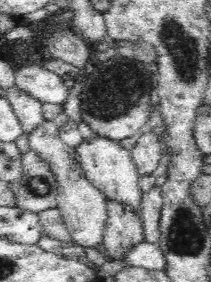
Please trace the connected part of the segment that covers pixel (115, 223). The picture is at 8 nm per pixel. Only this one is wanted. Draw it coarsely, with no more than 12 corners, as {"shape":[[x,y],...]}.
{"shape":[[107,203],[101,249],[108,259],[127,257],[145,240],[142,220],[122,204]]}

